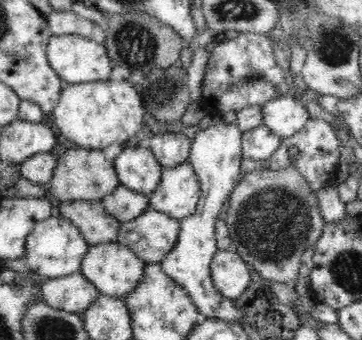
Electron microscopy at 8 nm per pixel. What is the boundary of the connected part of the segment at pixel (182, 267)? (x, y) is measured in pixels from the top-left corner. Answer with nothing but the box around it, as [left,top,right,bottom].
[161,120,244,323]

